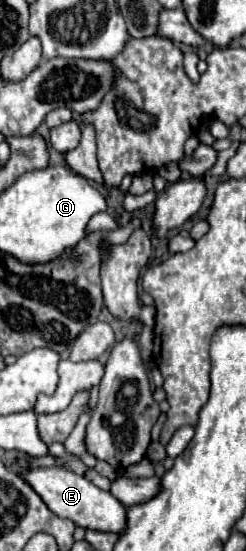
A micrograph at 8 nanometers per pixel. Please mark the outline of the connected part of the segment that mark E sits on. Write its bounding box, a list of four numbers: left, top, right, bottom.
[19,466,125,532]

